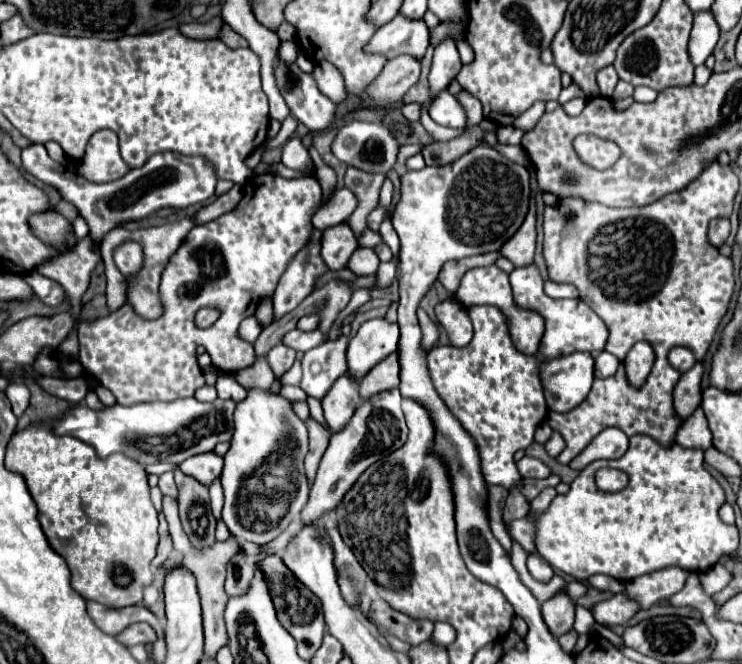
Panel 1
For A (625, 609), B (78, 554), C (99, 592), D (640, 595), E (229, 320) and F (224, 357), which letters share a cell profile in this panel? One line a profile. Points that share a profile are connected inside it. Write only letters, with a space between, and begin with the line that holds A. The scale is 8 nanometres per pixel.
A
B C
D
E F

